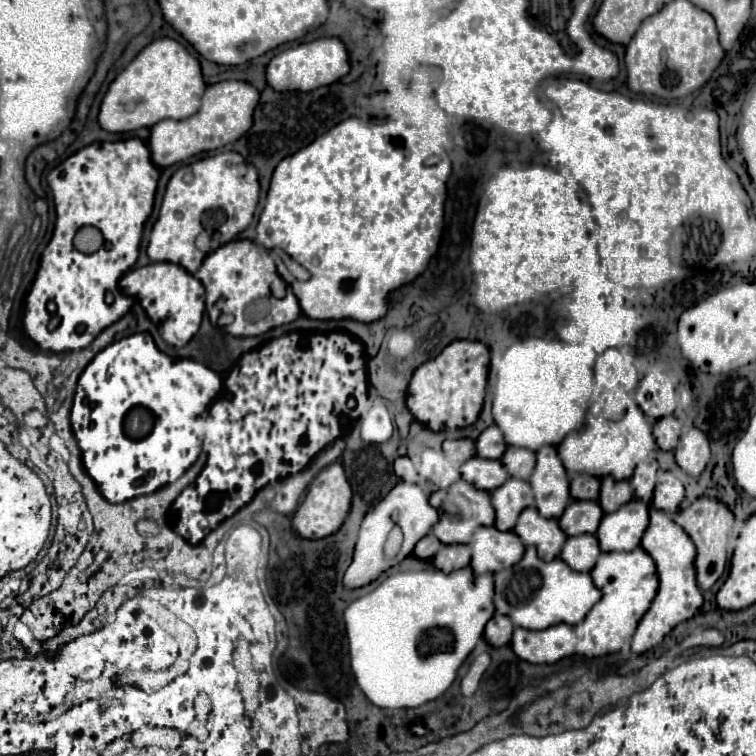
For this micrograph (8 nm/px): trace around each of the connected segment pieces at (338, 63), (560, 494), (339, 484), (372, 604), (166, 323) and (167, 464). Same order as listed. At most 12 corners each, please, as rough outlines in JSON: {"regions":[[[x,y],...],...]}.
{"regions":[[[340,38],[278,52],[274,90],[316,90],[350,70]],[[542,446],[530,476],[536,508],[558,518],[570,502],[556,446]],[[340,462],[312,480],[294,514],[302,538],[342,526],[352,488]],[[390,574],[344,610],[380,708],[450,688],[494,616],[494,578]],[[172,262],[120,278],[172,346],[204,316],[202,282]],[[148,332],[78,380],[72,430],[110,502],[200,456],[222,378]]]}

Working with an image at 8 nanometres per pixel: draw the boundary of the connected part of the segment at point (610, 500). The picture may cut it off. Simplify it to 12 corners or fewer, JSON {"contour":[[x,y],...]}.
{"contour":[[602,478],[600,506],[618,510],[634,498],[628,480]]}

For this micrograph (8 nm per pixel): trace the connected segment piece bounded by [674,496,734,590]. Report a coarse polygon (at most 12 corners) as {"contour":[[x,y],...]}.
{"contour":[[698,498],[674,520],[696,544],[700,590],[724,574],[730,508]]}

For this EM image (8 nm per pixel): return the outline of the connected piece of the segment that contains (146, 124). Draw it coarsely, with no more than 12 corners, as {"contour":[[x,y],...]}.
{"contour":[[148,44],[110,84],[98,122],[150,128],[198,112],[200,62]]}

